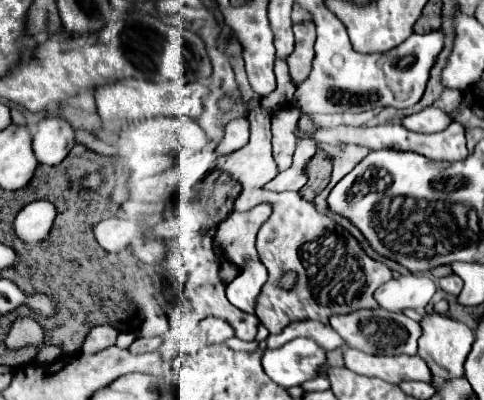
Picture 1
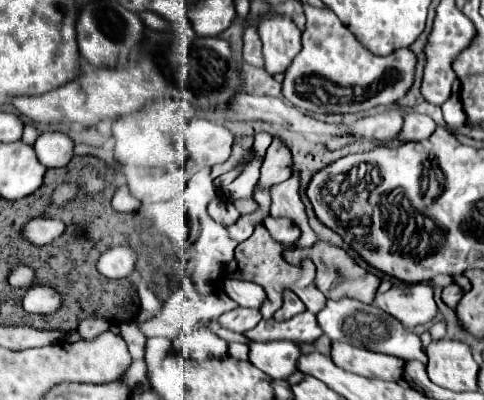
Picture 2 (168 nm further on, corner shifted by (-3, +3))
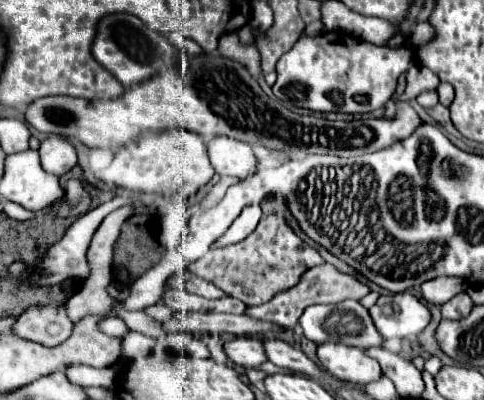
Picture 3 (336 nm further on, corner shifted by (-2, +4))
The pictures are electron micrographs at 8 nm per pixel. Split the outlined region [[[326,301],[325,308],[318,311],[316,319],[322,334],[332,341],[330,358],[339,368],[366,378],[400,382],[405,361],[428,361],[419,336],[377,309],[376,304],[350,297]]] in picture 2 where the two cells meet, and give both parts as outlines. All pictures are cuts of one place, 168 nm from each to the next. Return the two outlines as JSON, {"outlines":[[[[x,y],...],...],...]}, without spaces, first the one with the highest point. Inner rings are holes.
{"outlines":[[[[350,297],[338,300],[326,300],[325,308],[318,311],[316,315],[317,324],[322,330],[322,334],[330,341],[341,341],[353,346],[372,350],[381,354],[402,358],[404,361],[418,360],[426,363],[428,358],[421,348],[422,343],[417,334],[402,326],[401,322],[389,317],[386,312],[377,309],[376,304],[360,302]]],[[[341,341],[331,343],[330,358],[336,366],[349,373],[384,381],[402,381],[405,365],[402,358],[364,350]]]]}

